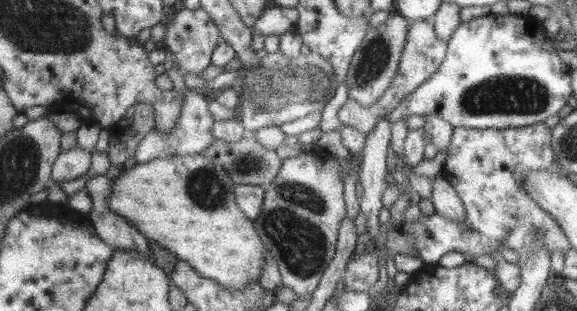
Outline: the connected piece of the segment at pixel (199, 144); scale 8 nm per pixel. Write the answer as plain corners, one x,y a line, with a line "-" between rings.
188,90
179,124
173,129
173,132
153,129
147,138
139,144
137,155
135,155
138,163
148,163
154,158
167,157
168,155
184,156
205,153
216,141
214,133
216,120
210,111
210,101
211,98
205,91

